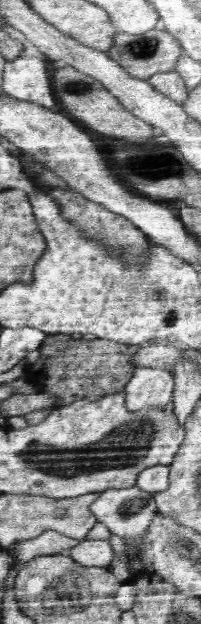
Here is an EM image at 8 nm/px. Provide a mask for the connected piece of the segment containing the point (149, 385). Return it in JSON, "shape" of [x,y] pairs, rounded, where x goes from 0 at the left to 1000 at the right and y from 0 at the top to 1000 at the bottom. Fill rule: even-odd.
{"shape":[[[687,587],[612,625],[637,628],[632,652],[682,659],[716,652],[816,654],[861,643],[866,620],[861,596]]]}

